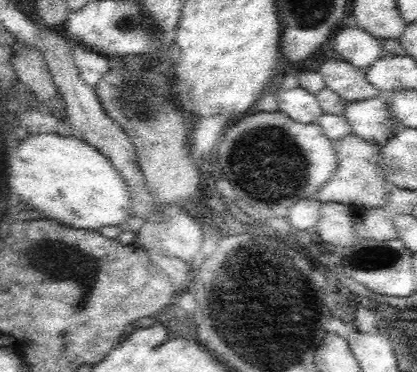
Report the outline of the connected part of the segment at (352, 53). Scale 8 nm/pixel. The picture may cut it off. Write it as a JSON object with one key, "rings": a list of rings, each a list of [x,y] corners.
{"rings":[[[345,27],[341,29],[337,35],[335,35],[335,53],[339,53],[339,61],[345,61],[361,71],[369,69],[375,61],[381,61],[383,59],[383,47],[379,43],[377,37],[373,37],[371,33],[367,33],[365,29],[359,29],[359,27]]]}

